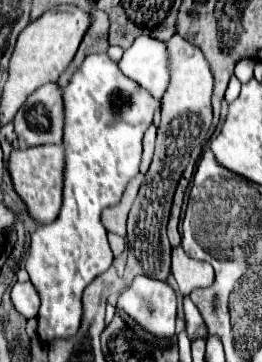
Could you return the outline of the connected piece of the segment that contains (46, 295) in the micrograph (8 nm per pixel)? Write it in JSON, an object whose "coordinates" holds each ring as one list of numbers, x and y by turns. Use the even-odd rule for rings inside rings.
{"coordinates":[[106,54,86,56,82,66,74,72,70,84,62,90,62,98,64,98,62,144,66,152,62,208,54,222,38,226,34,230,30,250,26,256,26,270,40,296,36,332,44,344,72,338,78,332,82,320,82,290,90,284,90,280,108,270,112,264,112,250,106,238,106,228,100,224,100,212,108,206,118,204,126,184,138,174,142,156,142,136,154,118,154,110,160,108,160,102,154,100,136,82,126,78,120,72,118,64,112,62]]}

